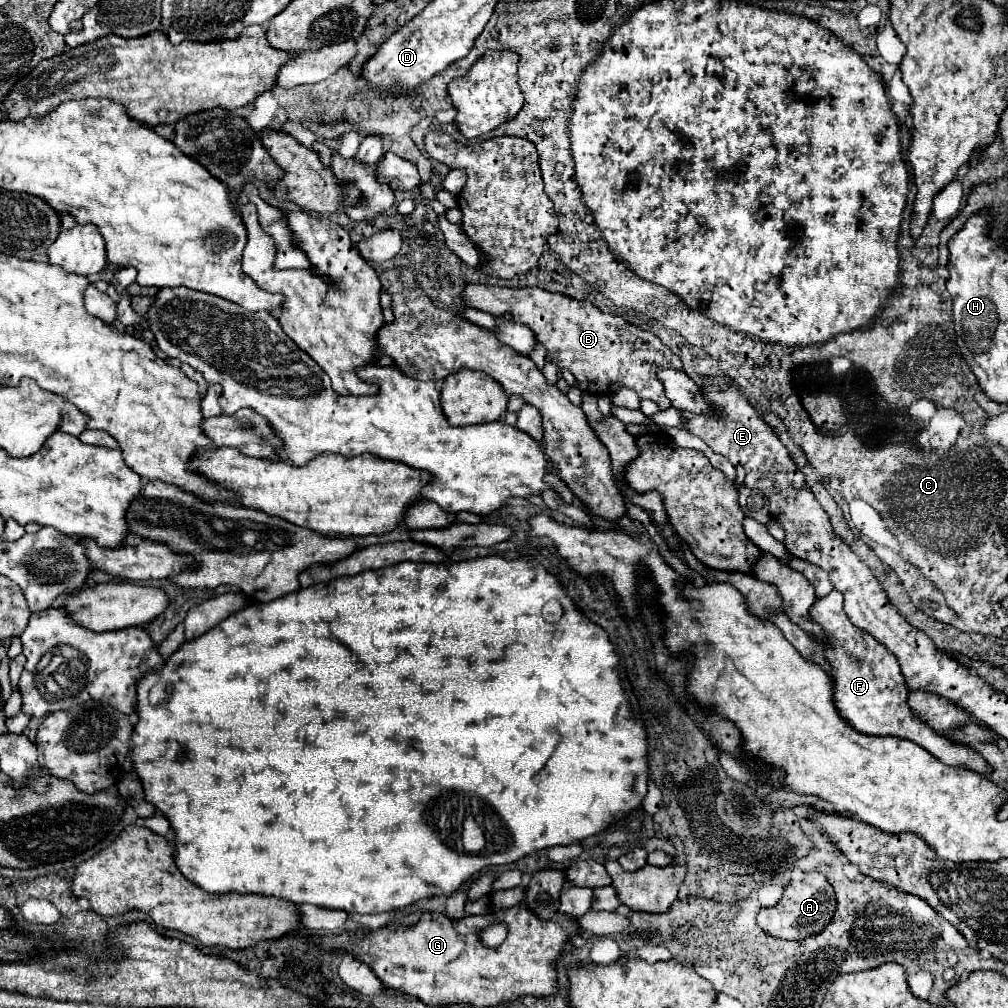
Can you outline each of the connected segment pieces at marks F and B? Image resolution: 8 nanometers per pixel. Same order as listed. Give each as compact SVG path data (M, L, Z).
M831 591L825 597L819 597L813 607L809 609L809 617L817 621L825 633L825 639L819 639L823 643L825 661L833 669L833 703L837 707L837 713L845 723L859 733L865 735L877 735L877 737L899 737L909 739L929 753L933 753L939 761L953 767L967 767L975 773L989 773L989 765L983 761L979 753L973 753L967 749L967 745L955 745L949 743L943 735L935 733L925 721L915 717L907 705L907 691L905 691L905 679L901 677L901 669L897 665L897 659L879 643L869 639L859 629L853 629L847 613L843 611L843 593Z
M469 283L461 291L461 297L469 307L487 311L495 317L511 311L513 321L529 325L535 337L547 347L547 357L559 369L571 371L581 391L593 395L611 395L621 387L631 387L641 399L655 401L659 409L669 407L669 399L665 399L661 381L657 381L657 367L681 369L681 359L673 355L659 337L627 323L623 317L603 313L589 301L577 301L567 295L549 293L539 287L511 289Z

